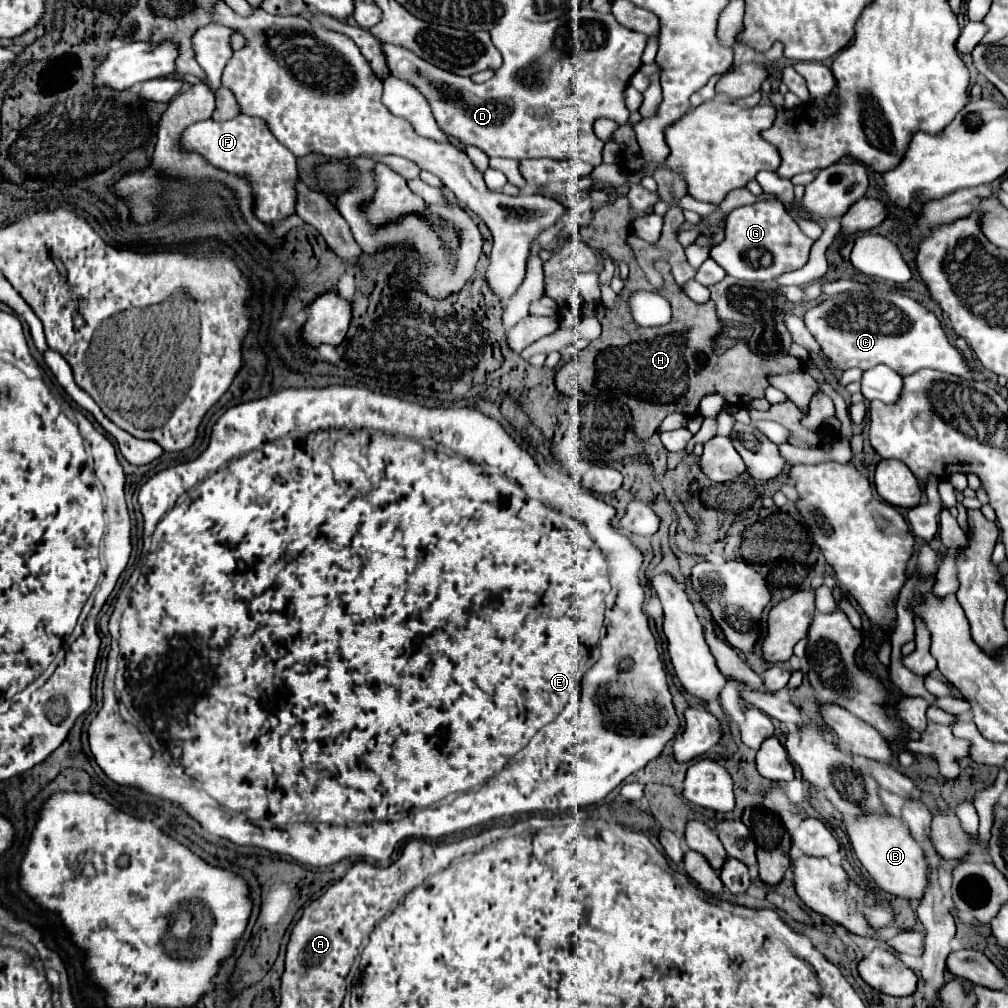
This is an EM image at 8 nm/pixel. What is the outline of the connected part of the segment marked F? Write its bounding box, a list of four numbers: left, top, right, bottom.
[183,115,299,223]

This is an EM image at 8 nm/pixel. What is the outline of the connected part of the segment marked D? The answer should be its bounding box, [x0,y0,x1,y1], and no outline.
[383,9,647,167]

